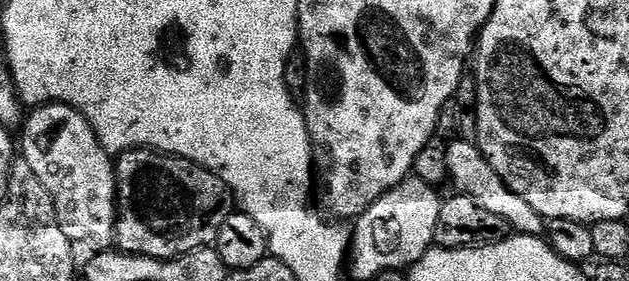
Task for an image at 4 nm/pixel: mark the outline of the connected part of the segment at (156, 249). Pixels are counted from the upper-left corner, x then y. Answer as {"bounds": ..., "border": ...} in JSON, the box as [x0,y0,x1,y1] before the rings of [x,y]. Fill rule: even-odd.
{"bounds":[115,147,235,259],"border":[[[147,147],[123,151],[115,159],[117,224],[115,243],[128,255],[180,259],[200,247],[213,247],[223,221],[235,211],[235,196],[208,167]]]}

